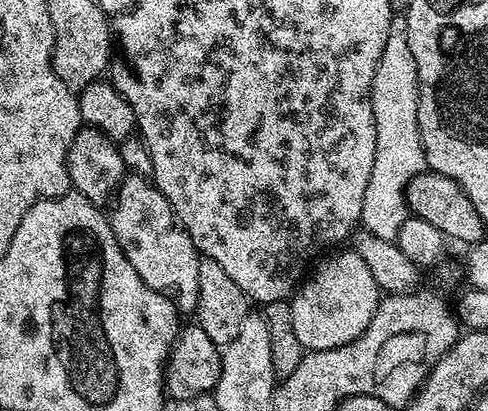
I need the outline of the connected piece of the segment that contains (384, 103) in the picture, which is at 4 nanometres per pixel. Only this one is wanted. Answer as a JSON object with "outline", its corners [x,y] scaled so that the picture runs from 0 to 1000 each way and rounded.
{"outline":[[[809,39],[807,51],[816,58],[816,75],[795,75],[791,122],[787,134],[779,134],[775,178],[762,192],[758,238],[766,263],[766,297],[775,311],[775,375],[770,377],[770,397],[762,397],[758,453],[746,462],[746,504],[742,506],[740,533],[740,545],[754,552],[756,564],[777,572],[816,569],[828,535],[828,487],[836,445],[842,431],[861,426],[875,409],[869,358],[863,353],[859,363],[848,363],[848,311],[857,304],[857,175],[852,173],[852,144],[840,139],[830,39]]]}

